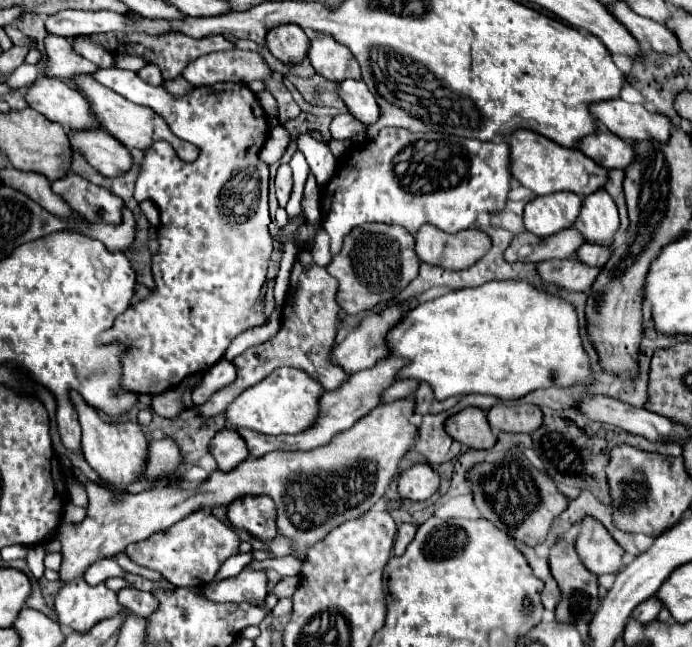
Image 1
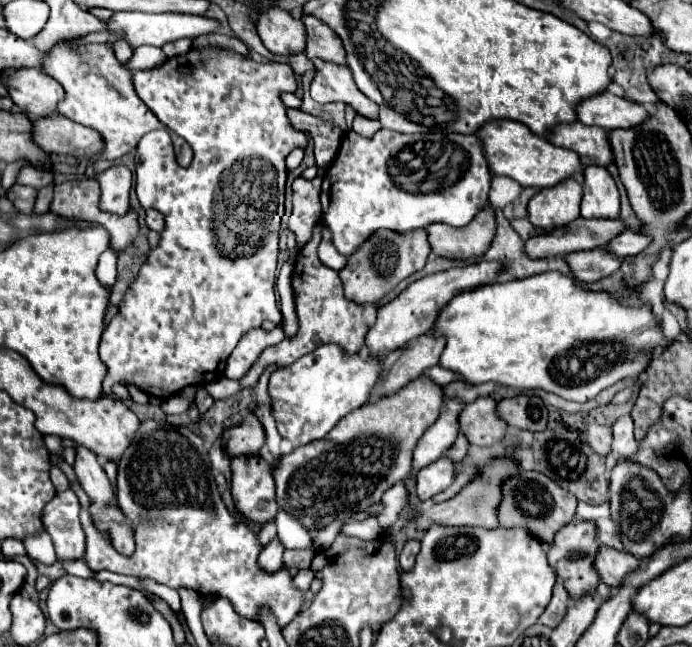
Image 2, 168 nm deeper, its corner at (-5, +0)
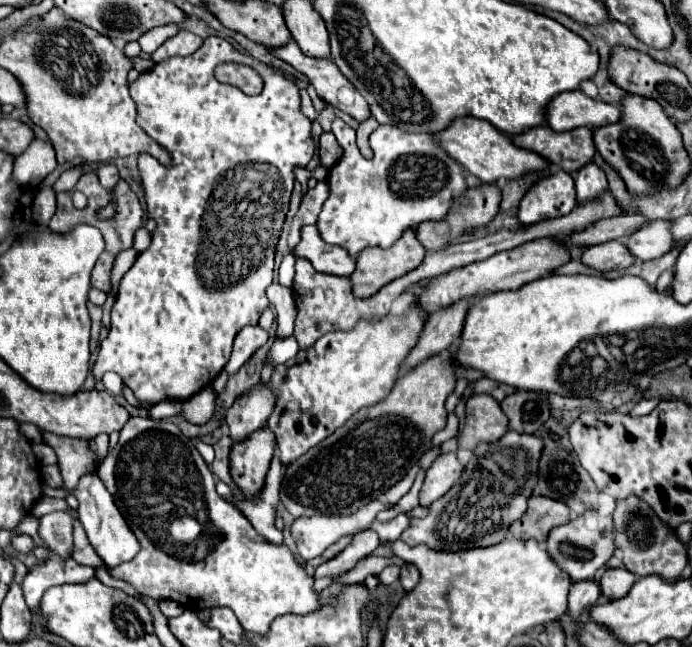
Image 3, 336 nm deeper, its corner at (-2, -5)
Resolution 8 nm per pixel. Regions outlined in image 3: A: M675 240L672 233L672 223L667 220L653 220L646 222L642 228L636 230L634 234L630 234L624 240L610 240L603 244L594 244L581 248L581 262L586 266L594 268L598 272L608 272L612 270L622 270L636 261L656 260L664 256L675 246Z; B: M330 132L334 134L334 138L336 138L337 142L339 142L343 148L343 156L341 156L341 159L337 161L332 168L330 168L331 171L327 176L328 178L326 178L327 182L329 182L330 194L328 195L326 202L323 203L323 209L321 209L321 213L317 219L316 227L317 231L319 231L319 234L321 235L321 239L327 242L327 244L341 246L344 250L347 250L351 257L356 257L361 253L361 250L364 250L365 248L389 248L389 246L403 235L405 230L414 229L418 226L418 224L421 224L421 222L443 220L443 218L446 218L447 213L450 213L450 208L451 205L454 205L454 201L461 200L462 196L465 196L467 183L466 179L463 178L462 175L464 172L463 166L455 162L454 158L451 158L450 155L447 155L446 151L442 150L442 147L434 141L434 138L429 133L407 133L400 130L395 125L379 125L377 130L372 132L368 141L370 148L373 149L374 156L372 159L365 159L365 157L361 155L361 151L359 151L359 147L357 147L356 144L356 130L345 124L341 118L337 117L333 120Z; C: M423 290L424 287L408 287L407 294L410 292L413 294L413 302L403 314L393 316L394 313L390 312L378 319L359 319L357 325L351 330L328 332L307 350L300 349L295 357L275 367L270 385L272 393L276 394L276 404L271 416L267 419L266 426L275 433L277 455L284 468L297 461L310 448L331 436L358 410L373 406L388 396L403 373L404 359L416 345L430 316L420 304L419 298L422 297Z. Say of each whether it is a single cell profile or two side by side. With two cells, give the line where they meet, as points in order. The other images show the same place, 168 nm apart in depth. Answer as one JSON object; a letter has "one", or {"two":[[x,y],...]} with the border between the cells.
{"A":{"two":[[623,240],[626,247],[638,260]]},"B":"one","C":"one"}

